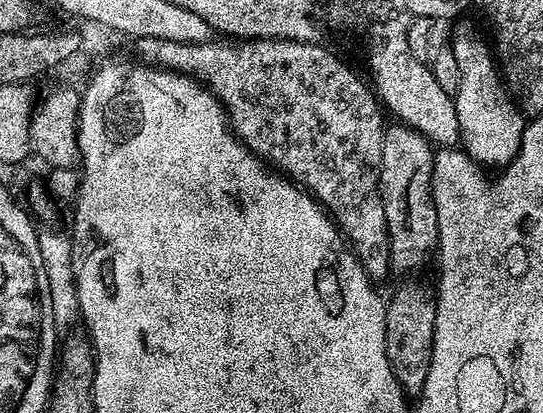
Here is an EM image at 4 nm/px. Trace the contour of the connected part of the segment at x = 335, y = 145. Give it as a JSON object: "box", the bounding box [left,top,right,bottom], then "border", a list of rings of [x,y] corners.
{"box":[136,38,390,280],"border":[[[136,38],[136,50],[141,54],[143,61],[155,64],[165,70],[175,70],[177,74],[191,74],[198,82],[203,82],[209,90],[215,94],[221,106],[224,108],[226,121],[233,134],[248,147],[250,153],[255,154],[267,165],[275,168],[279,173],[289,177],[297,186],[308,191],[321,206],[328,212],[329,218],[335,222],[340,233],[344,235],[351,251],[364,266],[364,271],[373,280],[384,278],[390,274],[388,264],[388,233],[386,232],[386,218],[380,204],[380,161],[382,160],[382,144],[386,129],[385,115],[382,113],[381,103],[377,95],[339,58],[331,54],[326,47],[316,42],[291,42],[290,40],[278,40],[277,38],[257,38],[255,40],[211,40],[204,43],[175,43],[174,40],[156,38]]]}

